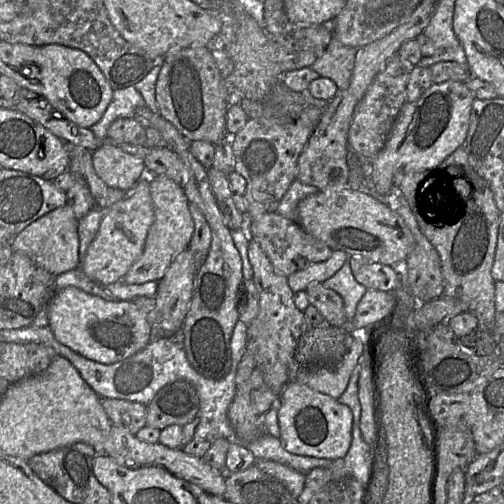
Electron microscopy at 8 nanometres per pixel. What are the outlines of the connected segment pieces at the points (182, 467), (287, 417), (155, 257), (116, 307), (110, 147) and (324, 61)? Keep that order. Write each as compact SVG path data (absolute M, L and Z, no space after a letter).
M113 424L110 434L103 444L103 449L104 453L114 458L121 465L130 468L151 465L162 466L176 477L199 486L208 494L224 498L226 479L223 472L212 468L202 458L186 454L181 448L171 449L160 442L143 442L127 429Z
M291 380L280 394L278 422L279 438L284 448L292 454L336 460L343 459L351 446L351 408L295 380Z
M153 175L150 194L154 208L154 221L149 229L141 256L124 275L127 284L143 284L161 280L174 258L189 248L194 232L194 221L189 210L189 201L184 188L165 175Z
M68 286L54 292L46 305L49 324L55 338L84 357L113 364L144 349L154 337L146 315L132 301L104 300Z
M103 143L92 151L92 163L105 184L123 191L133 188L141 175L145 177L147 174L142 158L112 143Z
M332 37L324 54L311 66L320 76L333 80L339 90L348 88L358 48L342 44Z

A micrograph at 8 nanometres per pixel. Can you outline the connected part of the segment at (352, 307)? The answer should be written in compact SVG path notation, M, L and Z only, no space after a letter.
M346 260L341 269L332 277L325 280L323 285L336 291L342 297L348 320L355 316L357 305L368 290L354 277L349 260Z

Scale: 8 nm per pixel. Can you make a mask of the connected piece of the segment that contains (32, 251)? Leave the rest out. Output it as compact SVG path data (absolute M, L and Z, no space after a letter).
M68 205L57 208L26 226L12 239L12 248L29 256L38 266L54 275L79 268L79 221Z

